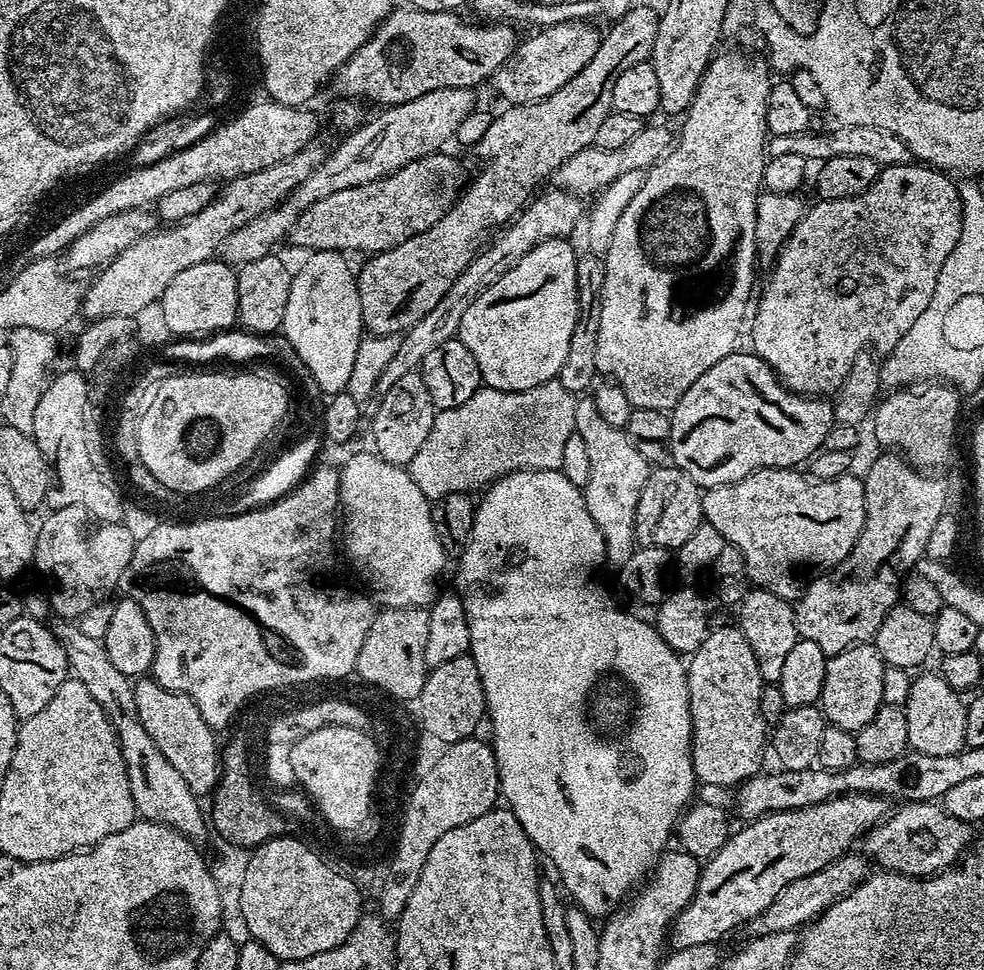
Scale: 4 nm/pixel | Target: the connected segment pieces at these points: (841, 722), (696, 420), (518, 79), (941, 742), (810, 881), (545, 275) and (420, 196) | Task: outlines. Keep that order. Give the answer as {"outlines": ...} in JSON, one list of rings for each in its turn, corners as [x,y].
{"outlines":[[[[875,643],[854,644],[836,656],[828,657],[826,682],[822,682],[822,694],[818,707],[825,721],[833,728],[855,734],[884,703],[882,698],[882,674],[885,662],[878,654]]],[[[751,350],[731,352],[726,358],[722,358],[722,362],[717,362],[715,366],[710,366],[710,370],[706,370],[706,374],[702,374],[702,378],[698,378],[698,382],[694,382],[694,386],[690,386],[690,390],[686,390],[686,394],[682,394],[682,398],[676,403],[675,408],[671,409],[670,415],[672,417],[672,425],[670,426],[668,445],[672,451],[672,464],[681,468],[701,490],[733,484],[763,468],[796,468],[797,466],[807,465],[812,457],[823,449],[826,442],[826,434],[830,434],[830,430],[836,424],[836,416],[832,412],[832,404],[827,399],[800,396],[797,392],[792,392],[790,389],[785,388],[776,376],[776,371],[761,356],[756,355]]],[[[571,20],[533,31],[536,33],[526,37],[525,40],[523,37],[510,54],[510,58],[506,58],[506,62],[502,62],[500,69],[492,75],[491,87],[496,87],[497,94],[502,99],[508,100],[504,102],[509,105],[532,104],[535,100],[554,94],[554,90],[562,90],[562,86],[566,86],[566,82],[570,82],[570,78],[574,78],[574,74],[578,74],[578,70],[582,70],[582,66],[586,66],[590,58],[594,58],[602,39],[601,29],[596,29],[596,26],[595,23],[587,20]]],[[[921,671],[915,677],[910,686],[910,694],[902,705],[906,714],[906,734],[908,735],[908,747],[913,752],[922,754],[958,754],[964,751],[966,745],[966,704],[961,693],[951,688],[940,677],[939,671]]],[[[863,854],[852,855],[842,855],[830,866],[822,866],[822,870],[818,870],[806,878],[794,878],[794,882],[790,882],[790,886],[782,889],[774,903],[766,906],[766,910],[762,910],[762,914],[758,914],[749,921],[746,925],[747,935],[749,937],[765,936],[799,929],[814,920],[836,900],[840,900],[847,892],[858,887],[865,876],[869,875],[870,861]]],[[[563,238],[542,241],[541,244],[534,246],[513,268],[506,270],[506,274],[502,274],[502,278],[498,278],[485,292],[478,294],[478,298],[474,298],[470,310],[466,310],[466,314],[462,314],[458,339],[466,346],[466,350],[470,350],[470,354],[474,354],[474,362],[478,362],[480,379],[487,387],[497,388],[503,392],[525,392],[526,390],[534,390],[534,386],[542,386],[542,382],[550,382],[559,377],[562,362],[566,362],[566,354],[570,350],[570,338],[574,338],[574,326],[580,317],[580,300],[576,296],[578,252],[575,252],[567,243],[569,241]]],[[[441,150],[423,156],[386,178],[378,178],[378,182],[350,186],[350,190],[338,190],[338,194],[314,202],[294,222],[290,240],[313,252],[375,254],[430,230],[455,206],[466,184],[463,166],[446,153]]]]}

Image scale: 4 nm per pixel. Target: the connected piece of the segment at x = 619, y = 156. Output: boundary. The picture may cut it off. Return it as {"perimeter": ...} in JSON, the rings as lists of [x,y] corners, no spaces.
{"perimeter":[[[647,125],[639,132],[637,137],[631,142],[626,142],[625,146],[617,150],[602,150],[598,147],[590,147],[579,151],[578,154],[562,164],[550,178],[555,189],[564,190],[569,194],[580,198],[597,195],[610,182],[614,182],[619,175],[626,174],[627,171],[644,170],[647,171],[652,165],[673,147],[674,134],[664,126]]]}

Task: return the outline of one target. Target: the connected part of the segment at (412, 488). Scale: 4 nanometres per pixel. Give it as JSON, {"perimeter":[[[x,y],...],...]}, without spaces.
{"perimeter":[[[375,451],[356,452],[340,473],[340,506],[342,509],[342,548],[364,571],[371,595],[377,605],[386,608],[423,608],[431,605],[438,595],[436,579],[444,568],[446,553],[432,521],[432,504],[422,494],[407,467],[386,462]]]}

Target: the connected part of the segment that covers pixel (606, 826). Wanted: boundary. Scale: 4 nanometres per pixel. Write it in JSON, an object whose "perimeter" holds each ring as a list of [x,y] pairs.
{"perimeter":[[[550,470],[509,472],[508,475],[502,476],[499,480],[494,480],[491,484],[487,485],[483,489],[482,495],[484,497],[478,500],[476,504],[472,538],[468,541],[468,545],[464,547],[463,552],[459,553],[458,556],[460,565],[456,568],[456,585],[454,585],[454,591],[460,597],[462,606],[466,610],[466,622],[470,626],[470,654],[474,658],[474,666],[478,666],[478,678],[482,678],[484,707],[486,709],[487,719],[489,721],[492,719],[490,743],[496,752],[496,761],[498,762],[498,770],[500,771],[500,795],[503,803],[511,808],[512,813],[516,815],[518,822],[522,822],[522,830],[526,830],[526,834],[532,839],[532,847],[539,850],[542,853],[543,859],[545,856],[556,867],[556,872],[560,875],[561,881],[559,880],[559,883],[562,885],[563,891],[567,893],[570,900],[570,895],[572,895],[571,903],[575,907],[581,908],[587,916],[604,918],[609,914],[615,913],[625,903],[629,893],[651,873],[656,861],[660,859],[662,853],[669,847],[668,839],[670,841],[673,839],[674,829],[677,820],[680,818],[680,813],[693,803],[694,793],[697,791],[698,781],[692,769],[692,719],[688,713],[688,673],[686,671],[686,664],[682,659],[681,653],[673,651],[672,648],[666,646],[666,642],[662,642],[662,638],[657,634],[655,627],[649,621],[647,624],[646,621],[639,620],[638,617],[631,616],[628,612],[620,612],[619,606],[592,581],[592,575],[595,574],[596,567],[600,563],[603,565],[606,560],[604,555],[604,539],[594,522],[594,518],[590,518],[590,514],[586,510],[583,491],[578,486],[574,486],[574,482],[570,482],[570,478],[566,478],[559,470],[554,472]]]}

